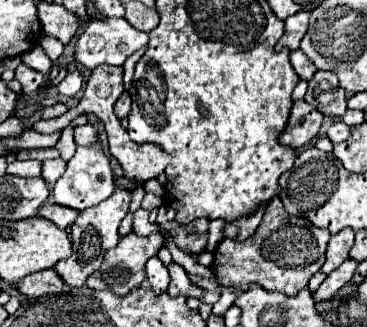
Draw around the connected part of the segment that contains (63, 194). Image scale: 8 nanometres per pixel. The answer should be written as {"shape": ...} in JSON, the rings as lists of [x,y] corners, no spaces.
{"shape":[[[77,146],[75,156],[69,160],[65,174],[55,182],[53,198],[57,204],[73,208],[83,212],[85,208],[91,208],[103,200],[107,200],[115,192],[113,172],[109,166],[109,158],[103,154],[101,146]]]}

